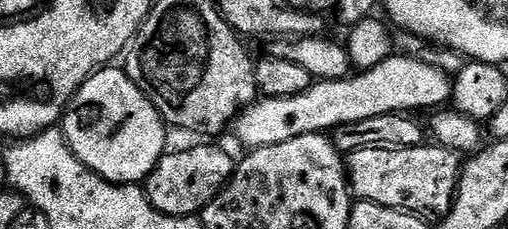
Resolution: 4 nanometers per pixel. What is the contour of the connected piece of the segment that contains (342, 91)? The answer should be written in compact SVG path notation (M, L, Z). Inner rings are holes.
M388 56L379 66L366 68L356 74L344 76L342 80L319 80L303 94L295 94L291 98L271 98L270 96L258 98L237 117L232 125L231 132L237 135L241 144L246 144L246 149L266 148L275 146L279 142L291 142L291 138L299 138L303 134L332 133L344 124L363 122L367 118L379 118L394 114L417 114L420 108L437 110L448 105L453 99L453 82L450 73L443 69L428 64L425 60L416 60L413 56Z

